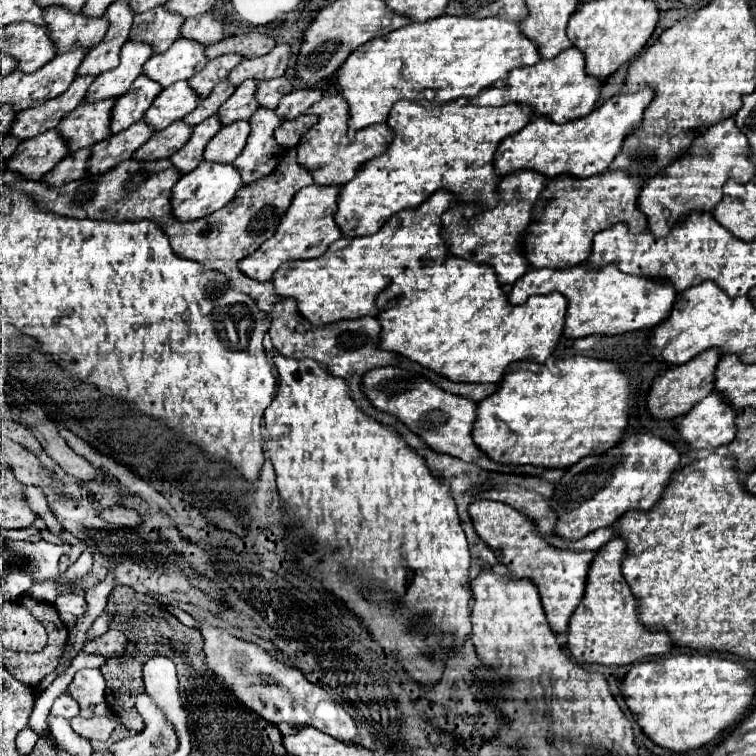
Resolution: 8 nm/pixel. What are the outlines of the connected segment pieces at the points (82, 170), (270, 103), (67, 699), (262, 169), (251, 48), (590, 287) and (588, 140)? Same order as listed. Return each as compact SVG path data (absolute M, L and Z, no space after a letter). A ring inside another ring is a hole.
M81 148L77 152L71 152L69 156L65 156L53 170L49 170L43 180L49 184L49 186L63 186L65 182L71 182L71 180L79 180L79 178L85 178L87 174L87 160L91 156L91 148Z
M281 76L281 78L259 82L259 88L257 88L255 96L257 96L257 100L263 108L277 108L281 96L287 94L289 90L293 90L291 80L287 76Z
M65 692L65 694L61 694L61 696L55 700L55 704L53 704L53 708L51 708L49 714L51 714L51 716L63 716L63 718L71 720L71 718L79 716L79 706L77 706L77 702Z
M259 108L251 116L251 136L235 160L235 166L241 170L245 184L267 176L281 162L285 150L281 150L273 138L277 126L281 126L281 118L277 118L275 110Z
M247 32L247 34L223 38L221 42L209 46L205 54L207 58L217 58L221 54L235 52L245 58L255 58L255 56L263 56L265 52L271 52L273 48L275 48L275 40L271 36L261 34L261 32Z
M583 262L563 270L551 270L551 268L527 270L515 282L509 294L509 302L521 304L529 296L549 294L549 292L561 292L569 302L565 328L563 328L563 334L567 338L583 338L591 334L613 336L613 334L653 328L671 314L675 296L677 296L673 284L667 280L623 274L615 262L605 264L601 268L595 268L589 262Z
M643 88L633 94L617 94L597 106L591 114L565 124L555 124L547 116L539 116L499 144L495 152L495 172L499 178L511 174L513 170L537 170L547 178L559 174L585 178L605 172L619 154L623 140L641 126L643 112L651 104L653 96L653 88Z

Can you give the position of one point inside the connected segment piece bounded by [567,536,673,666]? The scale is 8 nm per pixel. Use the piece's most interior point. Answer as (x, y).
(605, 628)

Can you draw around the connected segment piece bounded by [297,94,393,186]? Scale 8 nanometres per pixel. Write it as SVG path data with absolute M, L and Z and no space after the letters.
M327 94L321 98L321 102L313 104L311 110L307 110L307 114L315 114L319 116L319 122L315 126L309 128L309 132L305 132L305 138L301 138L301 142L297 144L297 158L299 164L303 164L305 168L309 168L313 172L313 178L317 184L345 184L349 180L353 180L359 172L359 168L383 154L393 138L393 130L387 124L377 124L371 128L363 128L357 130L355 136L349 136L349 106L347 100L341 94Z

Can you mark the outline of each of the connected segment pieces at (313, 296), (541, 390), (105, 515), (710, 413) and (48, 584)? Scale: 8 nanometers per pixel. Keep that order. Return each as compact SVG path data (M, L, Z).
M437 190L417 210L405 210L391 218L379 232L357 238L341 238L329 246L321 258L289 260L277 274L273 274L275 292L297 300L299 312L311 324L327 324L337 320L353 320L361 316L377 316L377 296L391 286L391 280L407 268L420 265L429 254L447 254L449 248L443 238L443 212L451 206L455 194Z
M577 354L557 360L551 366L529 360L517 362L505 370L505 378L497 392L479 402L473 440L495 462L569 468L589 454L599 454L613 448L621 440L629 422L629 396L631 378L613 360L587 358Z
M113 506L113 508L103 510L101 518L117 526L139 526L143 522L143 516L137 510L123 508L123 506Z
M711 392L679 422L679 438L691 448L717 448L733 442L737 434L737 410L717 392Z
M45 580L45 582L33 584L33 586L25 592L25 596L27 596L27 598L33 598L33 600L41 600L41 602L49 602L49 604L53 604L55 598L61 596L63 592L67 592L67 590L57 588L57 582L53 582L53 580Z

